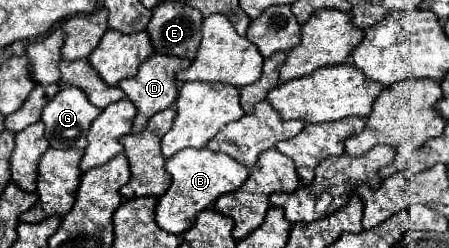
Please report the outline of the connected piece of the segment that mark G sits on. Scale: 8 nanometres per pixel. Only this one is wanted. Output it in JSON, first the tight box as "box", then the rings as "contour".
{"box":[43,86,101,148],"contour":[[[61,86],[57,96],[43,108],[45,138],[51,148],[85,148],[91,122],[101,108],[91,106],[87,94],[75,86]]]}

